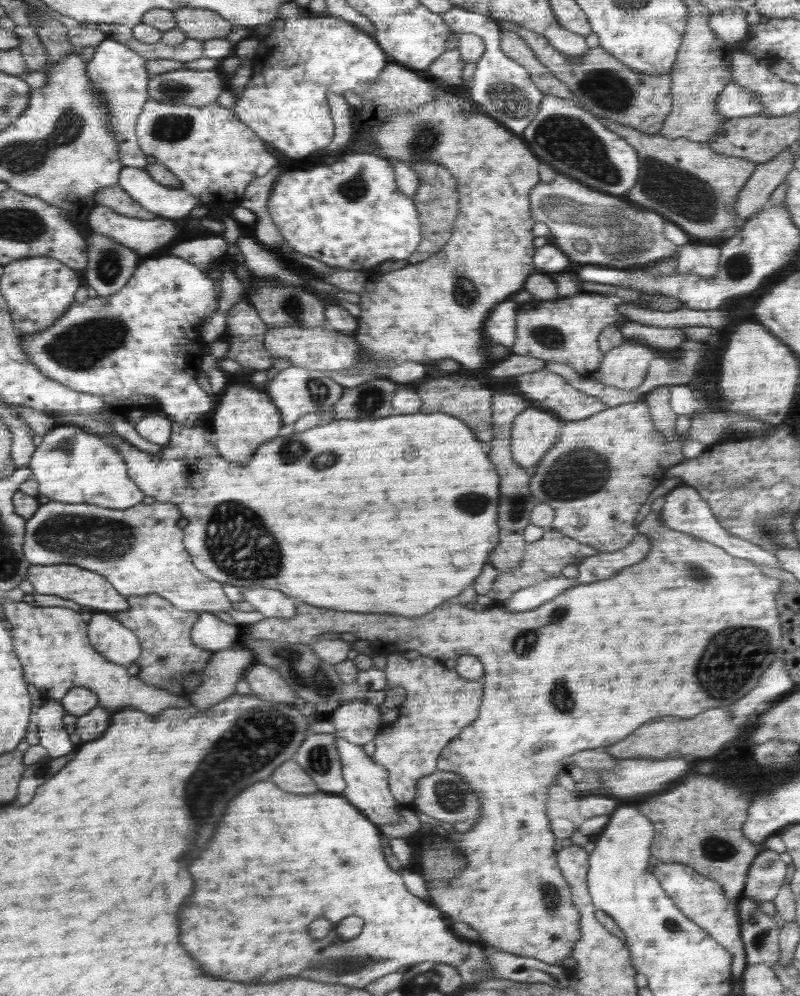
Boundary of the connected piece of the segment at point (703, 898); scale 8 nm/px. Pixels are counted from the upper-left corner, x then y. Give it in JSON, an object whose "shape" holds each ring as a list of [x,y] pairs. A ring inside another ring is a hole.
{"shape":[[[662,863],[654,865],[652,872],[662,889],[676,903],[676,906],[699,927],[716,939],[723,948],[732,954],[732,978],[741,978],[748,965],[744,956],[744,946],[740,936],[738,919],[739,898],[728,899],[720,883],[702,876],[695,869],[682,863]]]}

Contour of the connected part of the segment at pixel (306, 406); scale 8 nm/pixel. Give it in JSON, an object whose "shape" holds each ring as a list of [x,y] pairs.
{"shape":[[[291,366],[281,370],[271,381],[265,383],[264,389],[276,405],[283,424],[292,424],[304,414],[318,414],[330,410],[330,406],[340,400],[346,388],[332,380],[326,372]]]}

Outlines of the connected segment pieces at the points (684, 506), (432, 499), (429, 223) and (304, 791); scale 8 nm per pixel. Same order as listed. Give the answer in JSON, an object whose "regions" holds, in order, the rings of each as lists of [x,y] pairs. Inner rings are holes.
{"regions":[[[[682,484],[680,487],[671,490],[664,497],[664,506],[658,513],[660,514],[660,518],[662,518],[662,522],[670,530],[678,530],[678,532],[690,534],[690,536],[694,536],[700,540],[711,542],[736,558],[750,560],[759,565],[766,564],[770,568],[780,568],[778,557],[773,552],[768,552],[761,546],[736,537],[730,534],[725,528],[722,528],[722,525],[710,510],[708,502],[700,497],[700,493],[694,487]]],[[[443,412],[398,414],[368,422],[338,420],[328,426],[316,426],[302,434],[292,434],[288,438],[276,436],[270,442],[264,442],[254,452],[254,456],[244,462],[244,466],[238,466],[238,463],[230,462],[216,454],[215,444],[210,442],[210,436],[213,436],[211,427],[200,423],[196,426],[182,426],[178,422],[172,422],[170,442],[166,446],[160,446],[160,454],[138,450],[118,435],[102,434],[102,438],[108,438],[106,441],[113,442],[121,451],[128,463],[129,477],[146,495],[153,496],[158,502],[178,505],[182,518],[188,519],[188,524],[183,528],[182,543],[192,557],[192,564],[208,578],[242,588],[274,589],[288,596],[296,596],[312,606],[324,606],[344,612],[358,610],[422,616],[428,614],[434,606],[442,604],[452,596],[458,596],[464,588],[468,588],[476,580],[476,576],[480,576],[490,552],[494,550],[500,538],[500,527],[496,522],[500,479],[489,455],[482,448],[482,441],[478,442],[472,430],[464,424],[458,418]],[[324,452],[336,454],[336,462],[328,468],[318,470],[312,466],[312,462]],[[202,458],[208,458],[206,470],[200,468]],[[366,492],[368,500],[372,498],[370,494],[384,494],[384,498],[392,500],[390,504],[396,506],[382,508],[386,512],[374,512],[370,516],[364,516],[370,518],[368,522],[380,522],[382,518],[390,518],[392,512],[404,512],[404,518],[416,518],[414,524],[418,522],[420,530],[394,530],[394,526],[398,528],[400,524],[404,524],[404,518],[392,518],[392,522],[398,524],[390,522],[390,534],[386,524],[384,534],[346,534],[352,540],[338,542],[340,546],[336,544],[334,552],[318,552],[322,546],[332,546],[332,540],[326,540],[326,536],[332,536],[332,532],[340,526],[340,518],[342,522],[346,520],[350,524],[360,518],[356,514],[352,516],[352,508],[342,506],[354,506],[354,502],[362,500],[362,494],[366,496]],[[410,498],[412,502],[422,502],[424,498],[426,506],[410,504],[406,508],[404,502]],[[318,560],[332,560],[334,564],[348,562],[350,568],[308,568]]],[[[418,160],[411,163],[411,168],[418,174],[418,189],[411,196],[414,207],[418,211],[418,218],[421,225],[421,237],[417,250],[408,258],[409,264],[420,263],[434,255],[434,252],[440,252],[452,235],[452,228],[456,216],[460,213],[459,196],[454,182],[454,176],[446,170],[446,166],[428,162],[428,160]]],[[[292,760],[284,762],[282,766],[278,766],[278,770],[272,772],[272,782],[278,788],[292,794],[308,795],[321,792],[318,785],[310,778],[310,775],[306,774],[306,771]]]]}

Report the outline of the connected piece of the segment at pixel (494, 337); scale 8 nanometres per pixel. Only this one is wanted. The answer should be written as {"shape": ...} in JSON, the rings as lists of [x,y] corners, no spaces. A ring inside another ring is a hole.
{"shape":[[[504,300],[497,304],[484,326],[484,338],[492,344],[511,347],[516,336],[516,309],[520,303]]]}

